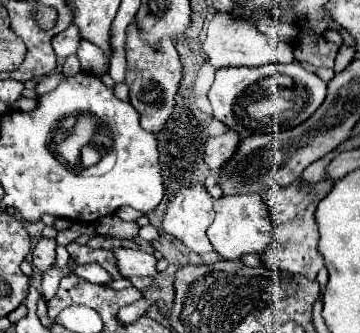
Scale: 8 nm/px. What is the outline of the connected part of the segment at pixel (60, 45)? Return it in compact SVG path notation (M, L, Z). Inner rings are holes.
M73 23L71 27L67 27L63 33L53 37L53 49L57 57L69 57L75 55L81 43L81 35L79 35L79 27Z

